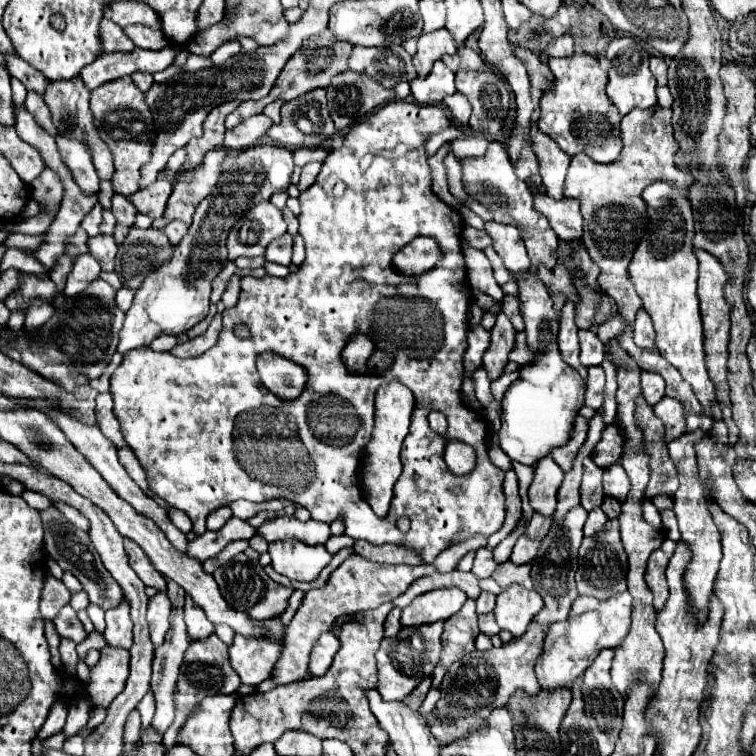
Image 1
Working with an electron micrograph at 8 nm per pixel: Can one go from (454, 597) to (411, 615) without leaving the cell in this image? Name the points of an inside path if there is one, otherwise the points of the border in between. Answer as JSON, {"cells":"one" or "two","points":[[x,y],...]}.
{"cells":"one","points":[[434,609]]}

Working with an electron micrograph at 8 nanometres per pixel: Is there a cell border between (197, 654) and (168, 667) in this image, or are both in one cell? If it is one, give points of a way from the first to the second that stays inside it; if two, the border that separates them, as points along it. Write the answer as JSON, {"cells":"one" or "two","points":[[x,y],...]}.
{"cells":"two","points":[[163,735],[175,720],[176,684],[178,683],[180,666],[184,661],[184,654],[187,652],[191,641]]}

